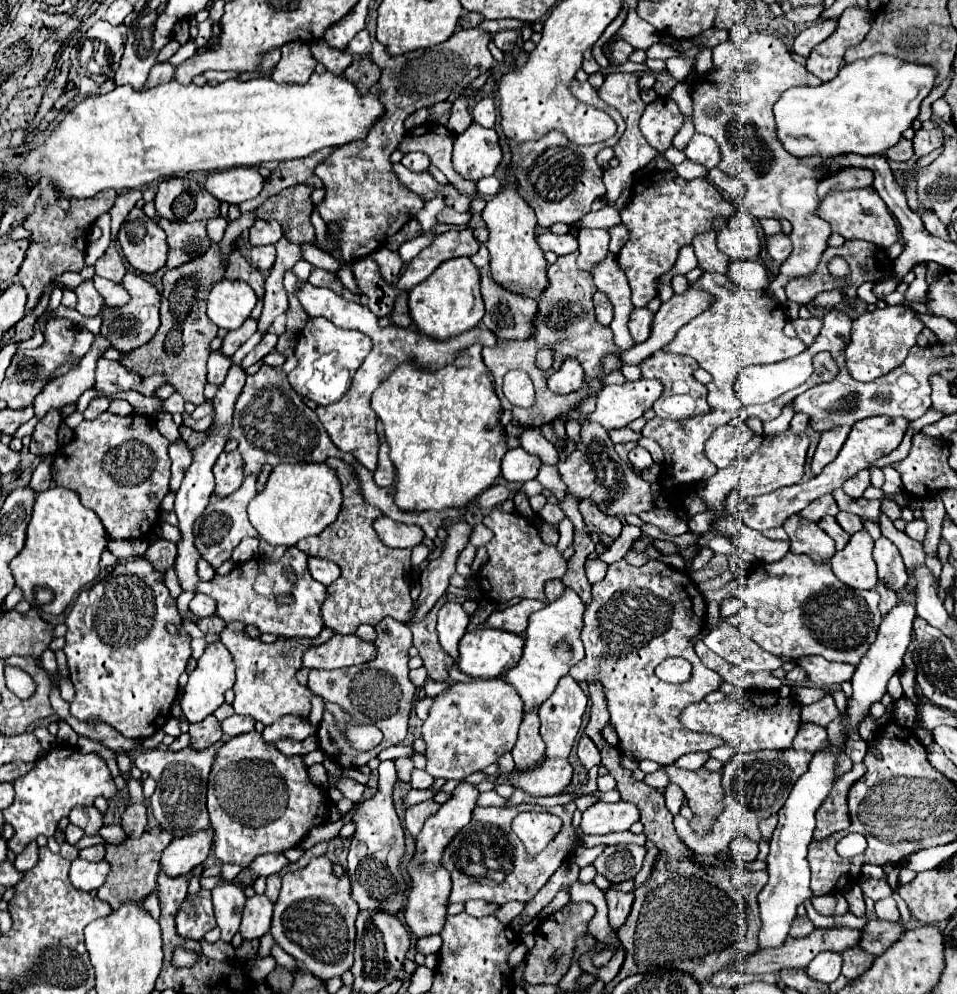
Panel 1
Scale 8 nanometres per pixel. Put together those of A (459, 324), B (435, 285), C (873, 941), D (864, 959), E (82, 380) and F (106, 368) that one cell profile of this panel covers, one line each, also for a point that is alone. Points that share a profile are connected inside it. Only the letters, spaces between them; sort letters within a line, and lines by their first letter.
A B
C
D
E
F

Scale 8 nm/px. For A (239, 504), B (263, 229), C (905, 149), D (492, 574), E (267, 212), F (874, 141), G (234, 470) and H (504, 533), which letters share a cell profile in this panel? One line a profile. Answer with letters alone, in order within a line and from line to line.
A
B
C
D H
E
F
G

